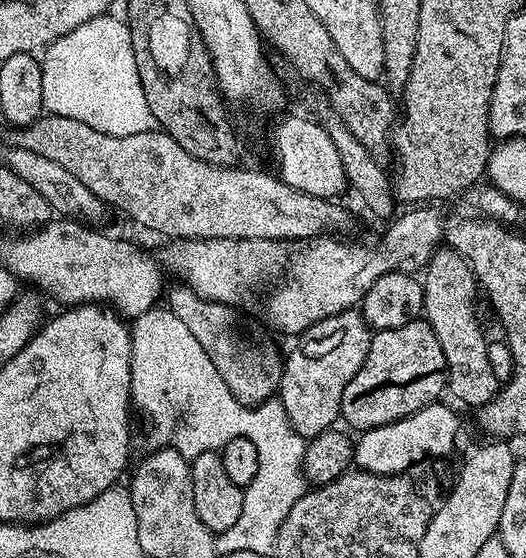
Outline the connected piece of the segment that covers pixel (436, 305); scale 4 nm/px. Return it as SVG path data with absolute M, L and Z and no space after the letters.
M445 244L437 249L431 256L429 265L423 271L423 285L425 288L425 308L423 311L424 321L437 336L439 336L439 346L443 348L445 356L445 369L447 371L447 390L454 394L461 402L466 402L472 408L486 406L489 401L497 395L499 383L495 372L491 368L491 360L487 358L489 342L485 334L481 331L481 322L477 319L477 294L479 298L479 283L473 269L467 264L464 256Z

